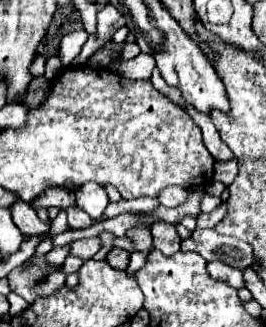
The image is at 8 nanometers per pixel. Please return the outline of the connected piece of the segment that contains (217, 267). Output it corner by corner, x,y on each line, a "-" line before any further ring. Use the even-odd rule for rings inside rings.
210,261
208,263
208,273
218,279
218,281
224,281
228,283
230,287
234,289
242,289
244,287
244,277
242,277
242,271
240,269
234,269
222,261

